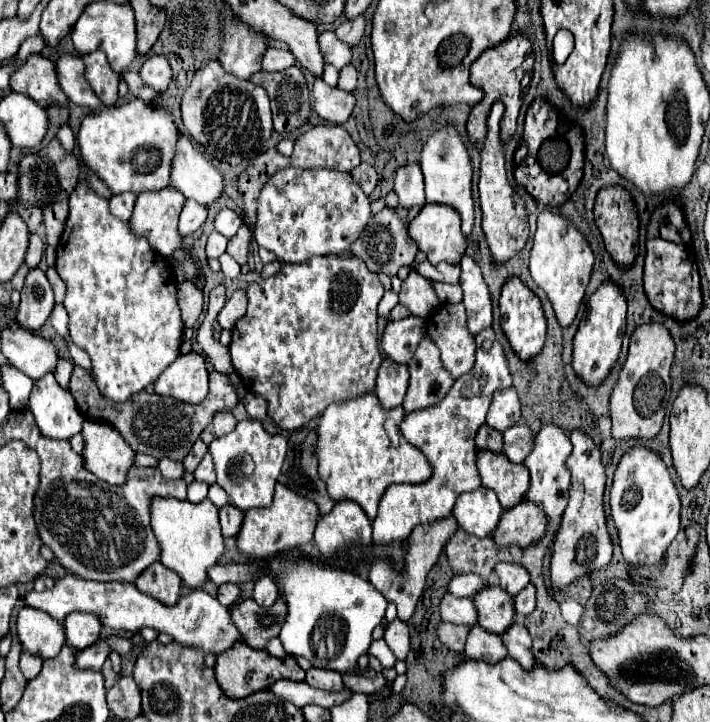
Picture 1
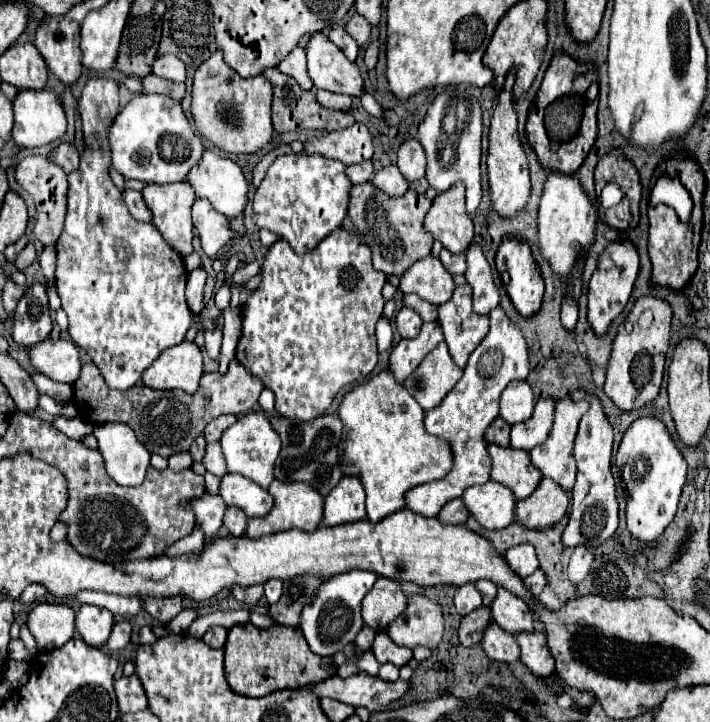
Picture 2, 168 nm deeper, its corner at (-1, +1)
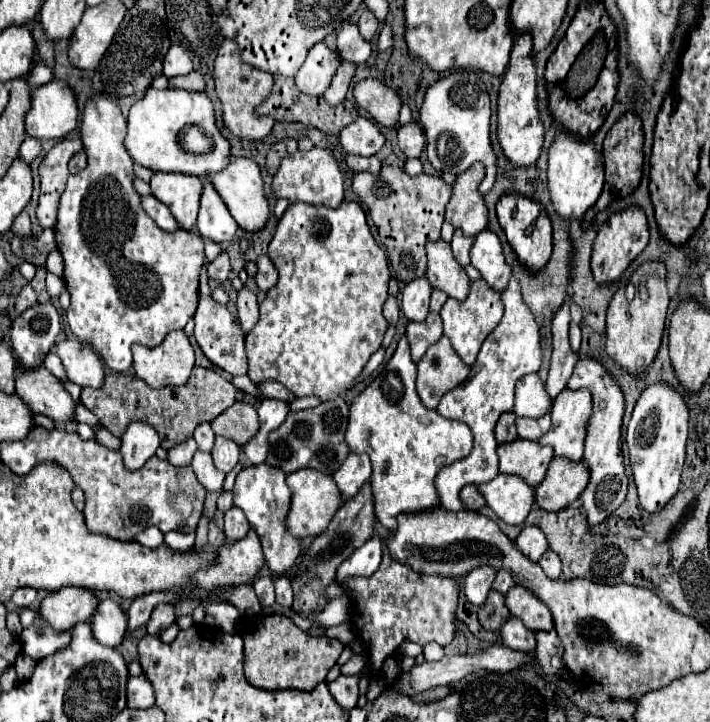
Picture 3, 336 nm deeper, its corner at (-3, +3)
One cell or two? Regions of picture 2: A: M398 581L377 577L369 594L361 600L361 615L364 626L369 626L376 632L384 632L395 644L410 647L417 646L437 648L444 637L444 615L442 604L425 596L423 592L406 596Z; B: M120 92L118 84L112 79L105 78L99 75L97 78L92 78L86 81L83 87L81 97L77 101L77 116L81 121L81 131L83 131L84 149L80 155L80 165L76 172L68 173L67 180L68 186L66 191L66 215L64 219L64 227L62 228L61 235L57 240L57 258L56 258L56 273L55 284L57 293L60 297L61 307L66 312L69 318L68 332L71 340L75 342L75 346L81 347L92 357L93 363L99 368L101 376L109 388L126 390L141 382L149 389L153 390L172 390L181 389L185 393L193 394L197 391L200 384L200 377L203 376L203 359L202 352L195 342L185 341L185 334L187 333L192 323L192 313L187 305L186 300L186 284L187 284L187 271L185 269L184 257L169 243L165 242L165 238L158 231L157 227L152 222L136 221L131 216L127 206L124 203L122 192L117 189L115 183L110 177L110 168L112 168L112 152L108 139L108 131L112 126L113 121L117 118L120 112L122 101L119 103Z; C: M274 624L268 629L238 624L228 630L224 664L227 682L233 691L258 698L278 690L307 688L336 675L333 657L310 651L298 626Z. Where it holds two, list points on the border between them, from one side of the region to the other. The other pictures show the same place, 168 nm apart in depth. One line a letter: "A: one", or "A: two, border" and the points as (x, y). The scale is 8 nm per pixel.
A: two, border (406, 596), (404, 608), (382, 630)
B: two, border (184, 340), (166, 348), (142, 373), (140, 376), (141, 381)
C: one

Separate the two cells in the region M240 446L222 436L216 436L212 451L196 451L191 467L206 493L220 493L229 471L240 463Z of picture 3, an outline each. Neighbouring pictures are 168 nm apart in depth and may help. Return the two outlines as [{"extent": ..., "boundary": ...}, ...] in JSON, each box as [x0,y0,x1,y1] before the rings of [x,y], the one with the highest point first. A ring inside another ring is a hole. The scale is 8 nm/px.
[{"extent":[210,436,241,473],"boundary":[[[216,436],[212,451],[210,454],[213,458],[213,464],[219,472],[229,473],[240,463],[241,449],[240,446],[222,436]]]},{"extent":[191,450,226,493],"boundary":[[[197,450],[192,459],[191,467],[206,493],[222,492],[226,473],[219,472],[215,468],[210,452]]]}]

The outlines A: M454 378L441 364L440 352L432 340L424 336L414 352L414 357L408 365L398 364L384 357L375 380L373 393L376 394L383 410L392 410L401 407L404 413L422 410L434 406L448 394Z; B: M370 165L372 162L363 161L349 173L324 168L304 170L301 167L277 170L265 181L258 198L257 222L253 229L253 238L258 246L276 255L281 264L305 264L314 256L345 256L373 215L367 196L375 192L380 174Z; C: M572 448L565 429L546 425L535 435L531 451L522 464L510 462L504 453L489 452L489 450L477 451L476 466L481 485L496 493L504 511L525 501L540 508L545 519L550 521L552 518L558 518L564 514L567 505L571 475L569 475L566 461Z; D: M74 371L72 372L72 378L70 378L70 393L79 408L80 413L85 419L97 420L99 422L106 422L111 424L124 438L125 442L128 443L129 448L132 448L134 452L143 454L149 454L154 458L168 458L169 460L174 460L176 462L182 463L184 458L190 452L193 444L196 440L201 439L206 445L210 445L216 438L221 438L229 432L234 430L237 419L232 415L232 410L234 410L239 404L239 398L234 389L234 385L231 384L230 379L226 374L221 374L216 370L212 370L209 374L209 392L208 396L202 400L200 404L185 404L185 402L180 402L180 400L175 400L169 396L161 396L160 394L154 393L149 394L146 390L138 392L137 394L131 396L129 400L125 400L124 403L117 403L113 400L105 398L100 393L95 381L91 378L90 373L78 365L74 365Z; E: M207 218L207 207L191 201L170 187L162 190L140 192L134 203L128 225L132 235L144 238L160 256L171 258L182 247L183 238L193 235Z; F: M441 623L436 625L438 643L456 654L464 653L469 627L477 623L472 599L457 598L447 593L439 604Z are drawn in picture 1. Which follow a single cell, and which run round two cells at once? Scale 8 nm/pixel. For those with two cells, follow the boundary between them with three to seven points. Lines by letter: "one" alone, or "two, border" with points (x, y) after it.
A: two, border (408, 365), (408, 382), (400, 404), (401, 406)
B: two, border (348, 173), (356, 184), (367, 195)
C: two, border (524, 463), (523, 465), (528, 471), (529, 479), (528, 487), (522, 496), (523, 500)
D: two, border (230, 413), (221, 410), (217, 412), (199, 434), (200, 438)
E: two, border (187, 199), (181, 207), (178, 216), (178, 232), (182, 238)
F: two, border (441, 622), (444, 621), (468, 627)

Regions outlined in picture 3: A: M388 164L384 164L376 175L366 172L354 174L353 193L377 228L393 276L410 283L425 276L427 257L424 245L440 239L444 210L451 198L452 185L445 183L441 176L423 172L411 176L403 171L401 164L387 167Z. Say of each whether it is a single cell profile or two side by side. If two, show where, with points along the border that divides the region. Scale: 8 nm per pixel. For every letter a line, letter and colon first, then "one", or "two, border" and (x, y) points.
A: one

